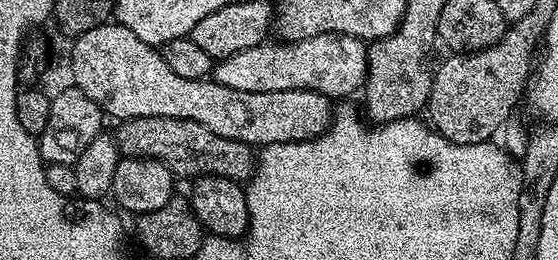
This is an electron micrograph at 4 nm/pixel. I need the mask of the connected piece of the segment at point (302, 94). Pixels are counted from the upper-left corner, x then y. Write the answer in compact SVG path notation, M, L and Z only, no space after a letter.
M119 23L94 27L94 31L86 31L71 45L75 88L97 101L109 118L190 119L210 127L214 135L226 135L226 139L238 139L253 147L309 141L322 136L334 120L333 102L309 89L251 93L222 87L214 79L182 79L182 75L170 71L170 63L166 63L157 46L142 43L134 31Z

